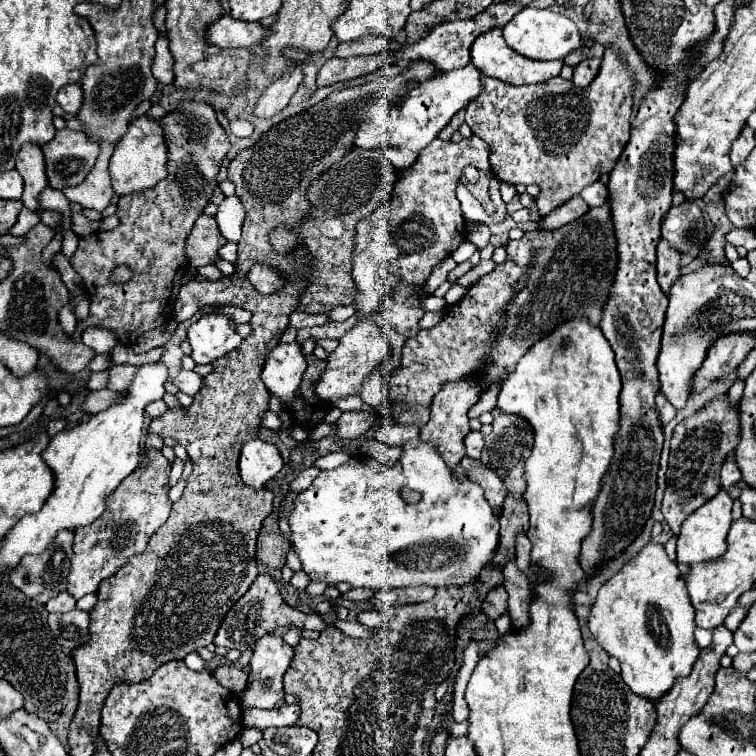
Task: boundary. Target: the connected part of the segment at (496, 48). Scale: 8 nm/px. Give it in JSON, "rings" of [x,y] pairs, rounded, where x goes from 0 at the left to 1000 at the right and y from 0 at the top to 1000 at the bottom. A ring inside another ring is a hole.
{"rings":[[[649,37],[639,45],[634,45],[623,61],[623,85],[628,85],[639,98],[649,101],[649,103],[657,103],[657,106],[665,106],[665,108],[673,108],[673,111],[710,111],[710,108],[721,108],[731,101],[739,101],[742,90],[745,90],[745,82],[742,79],[729,79],[729,82],[721,82],[721,79],[700,79],[684,69],[679,69],[665,48],[663,48],[663,37]]]}

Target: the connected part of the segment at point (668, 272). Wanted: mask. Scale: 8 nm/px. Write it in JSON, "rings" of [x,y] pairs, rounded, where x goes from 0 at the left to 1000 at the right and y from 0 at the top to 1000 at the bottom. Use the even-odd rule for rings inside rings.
{"rings":[[[874,317],[869,328],[869,370],[874,384],[885,389],[888,378],[901,368],[901,339],[893,328],[885,328],[882,317]]]}

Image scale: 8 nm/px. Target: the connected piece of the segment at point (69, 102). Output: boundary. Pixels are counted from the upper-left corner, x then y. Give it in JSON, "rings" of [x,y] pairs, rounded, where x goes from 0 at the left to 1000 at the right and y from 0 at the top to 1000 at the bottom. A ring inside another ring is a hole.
{"rings":[[[91,111],[91,114],[81,116],[81,122],[75,124],[75,135],[86,148],[99,153],[110,140],[110,116],[107,116],[107,111]]]}

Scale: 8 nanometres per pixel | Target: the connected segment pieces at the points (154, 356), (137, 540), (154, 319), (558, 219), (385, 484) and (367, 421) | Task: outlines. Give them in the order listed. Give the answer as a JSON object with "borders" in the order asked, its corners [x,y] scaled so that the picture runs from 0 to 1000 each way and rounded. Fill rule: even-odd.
{"borders":[[[[156,455],[148,464],[148,475],[153,481],[171,480],[185,484],[202,480],[202,476],[213,476],[216,468],[218,468],[218,458],[208,458],[192,468],[179,468],[173,458]]],[[[189,598],[184,619],[171,627],[157,646],[144,653],[139,664],[139,677],[118,696],[99,701],[94,757],[89,765],[89,783],[97,791],[107,791],[118,783],[128,783],[134,767],[155,757],[173,735],[192,728],[197,709],[218,693],[226,677],[226,664],[221,659],[221,635],[226,616],[213,598]]],[[[239,132],[234,146],[218,151],[210,159],[216,175],[218,175],[218,188],[224,198],[224,214],[221,214],[221,235],[213,238],[205,249],[192,251],[189,257],[173,257],[163,259],[155,267],[155,280],[152,286],[160,291],[155,302],[149,304],[128,304],[118,312],[104,315],[104,328],[94,341],[94,352],[102,357],[102,362],[110,368],[115,392],[120,397],[120,410],[112,423],[102,426],[102,437],[110,442],[115,434],[128,431],[139,434],[152,442],[152,447],[160,455],[179,455],[179,450],[218,426],[226,423],[229,415],[229,402],[237,389],[237,370],[239,365],[250,357],[247,336],[245,336],[245,320],[247,312],[258,296],[258,291],[269,283],[269,275],[276,270],[282,251],[287,246],[287,230],[292,222],[292,212],[303,201],[303,183],[295,172],[295,167],[287,159],[287,148],[279,138],[274,135],[261,135],[261,132]],[[157,349],[168,349],[176,357],[176,370],[168,376],[149,376],[144,370],[147,357]]],[[[758,259],[753,267],[734,275],[726,286],[718,286],[710,296],[716,304],[737,304],[737,302],[763,291],[766,286],[771,286],[776,278],[779,278],[779,272],[766,259]]],[[[544,582],[533,590],[525,616],[509,616],[499,608],[459,608],[440,622],[425,622],[425,630],[396,653],[382,683],[385,722],[398,741],[398,754],[411,767],[438,775],[459,770],[467,778],[530,778],[530,775],[594,775],[631,767],[634,754],[647,743],[660,720],[660,688],[644,667],[636,646],[623,635],[602,635],[578,595],[560,585]],[[560,601],[575,608],[560,608]],[[533,646],[554,653],[552,664],[533,659]]],[[[454,545],[451,553],[443,558],[443,574],[454,582],[475,579],[491,566],[493,556],[496,550],[485,545]]]]}

